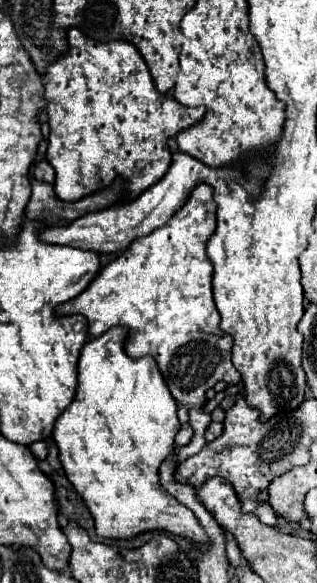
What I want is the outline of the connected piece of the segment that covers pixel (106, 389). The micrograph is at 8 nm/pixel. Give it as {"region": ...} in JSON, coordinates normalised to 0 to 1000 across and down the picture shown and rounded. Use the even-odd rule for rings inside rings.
{"region":[[[347,563],[309,580],[284,580],[252,604],[246,621],[246,666],[233,690],[196,707],[170,731],[170,755],[189,772],[189,792],[215,823],[240,844],[265,854],[303,913],[322,923],[416,926],[435,916],[511,909],[599,926],[612,937],[650,933],[650,913],[625,899],[618,885],[549,851],[536,851],[511,830],[498,830],[498,803],[549,775],[549,748],[568,738],[555,714],[562,693],[543,683],[524,655],[486,617],[416,617],[391,604],[397,583],[391,563]]]}

